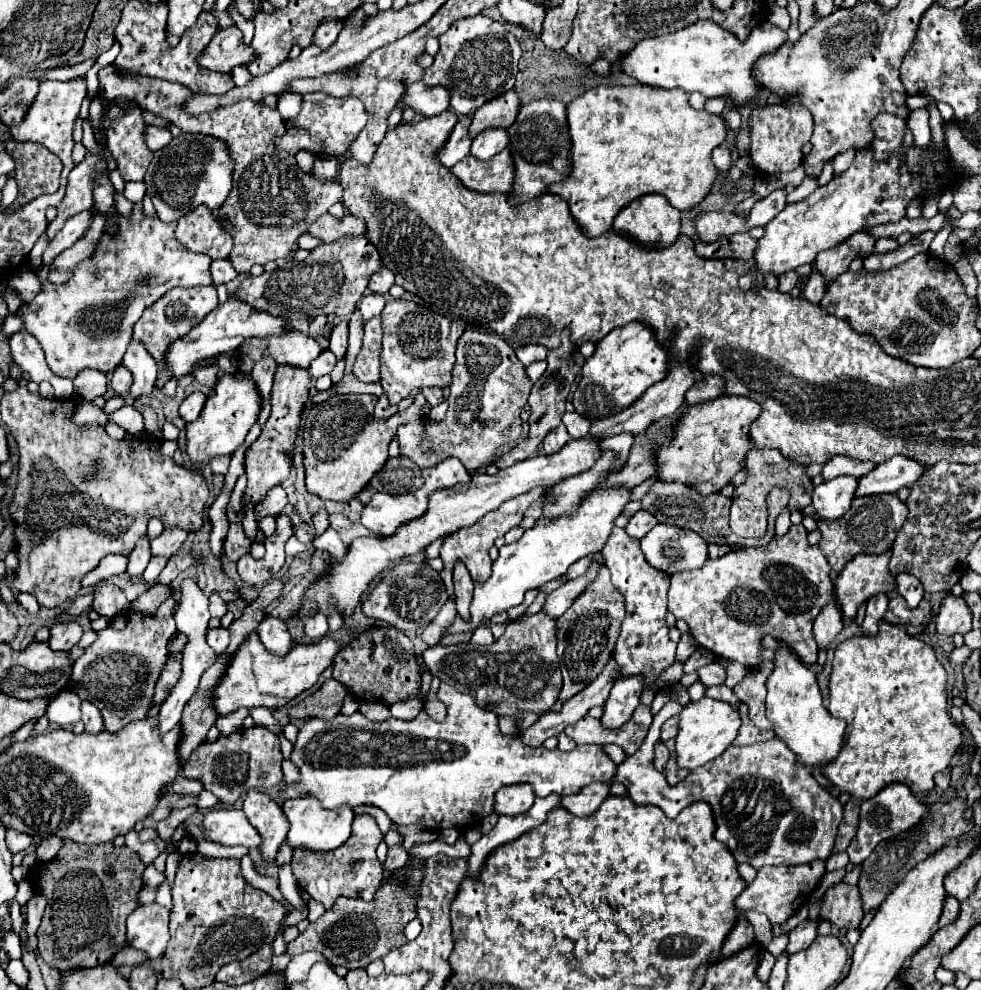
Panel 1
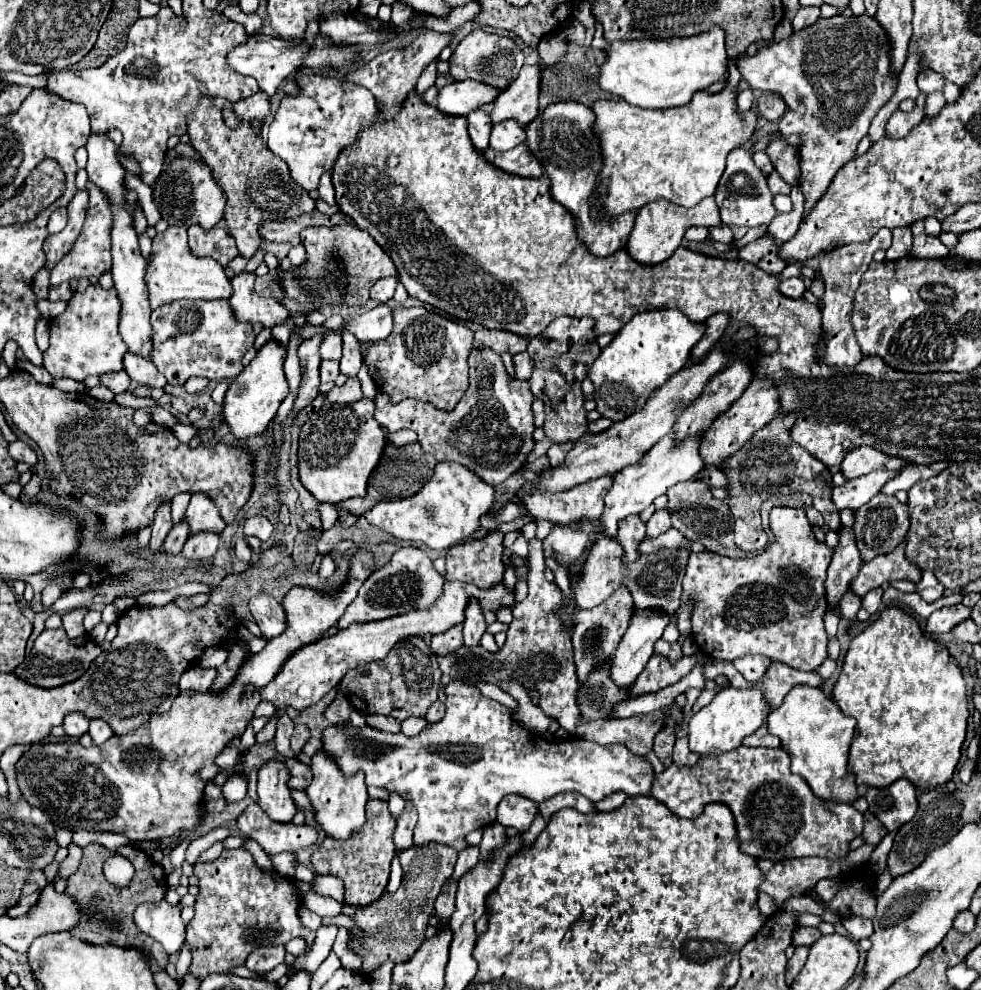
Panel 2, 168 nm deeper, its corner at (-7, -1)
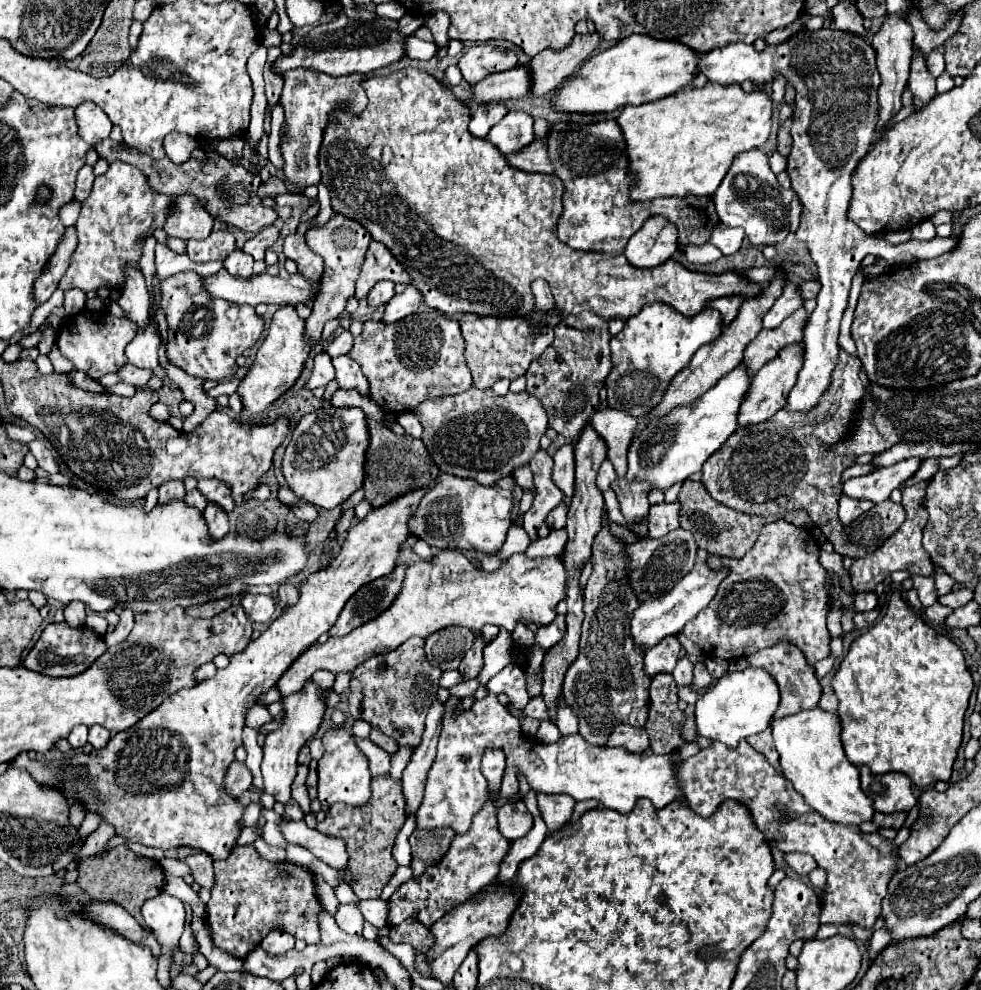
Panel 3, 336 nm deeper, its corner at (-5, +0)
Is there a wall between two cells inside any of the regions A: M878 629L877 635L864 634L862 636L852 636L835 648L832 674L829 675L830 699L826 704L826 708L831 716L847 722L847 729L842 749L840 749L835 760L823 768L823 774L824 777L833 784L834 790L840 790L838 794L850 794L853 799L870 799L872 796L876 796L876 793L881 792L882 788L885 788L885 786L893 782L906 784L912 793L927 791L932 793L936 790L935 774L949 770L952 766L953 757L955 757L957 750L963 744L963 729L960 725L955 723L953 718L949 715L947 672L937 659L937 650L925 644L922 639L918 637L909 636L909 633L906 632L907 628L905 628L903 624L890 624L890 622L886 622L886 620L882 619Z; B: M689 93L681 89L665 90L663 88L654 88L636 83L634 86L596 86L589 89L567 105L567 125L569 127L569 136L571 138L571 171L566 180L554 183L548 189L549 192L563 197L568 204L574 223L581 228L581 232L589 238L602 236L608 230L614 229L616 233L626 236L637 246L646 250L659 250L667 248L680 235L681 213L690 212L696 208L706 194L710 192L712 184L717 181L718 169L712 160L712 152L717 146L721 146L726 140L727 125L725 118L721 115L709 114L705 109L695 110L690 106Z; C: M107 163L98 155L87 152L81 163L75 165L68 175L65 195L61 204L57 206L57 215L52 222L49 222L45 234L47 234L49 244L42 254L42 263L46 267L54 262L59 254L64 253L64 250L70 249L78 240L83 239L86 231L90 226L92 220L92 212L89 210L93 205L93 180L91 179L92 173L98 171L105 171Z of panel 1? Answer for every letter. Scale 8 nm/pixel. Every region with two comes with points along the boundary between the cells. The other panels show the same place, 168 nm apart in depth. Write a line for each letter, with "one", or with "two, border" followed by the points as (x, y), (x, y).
A: one
B: two, border (680, 211), (672, 206), (662, 195), (646, 193), (630, 201), (614, 217), (613, 228)
C: two, border (88, 209), (84, 209), (72, 216), (50, 241)

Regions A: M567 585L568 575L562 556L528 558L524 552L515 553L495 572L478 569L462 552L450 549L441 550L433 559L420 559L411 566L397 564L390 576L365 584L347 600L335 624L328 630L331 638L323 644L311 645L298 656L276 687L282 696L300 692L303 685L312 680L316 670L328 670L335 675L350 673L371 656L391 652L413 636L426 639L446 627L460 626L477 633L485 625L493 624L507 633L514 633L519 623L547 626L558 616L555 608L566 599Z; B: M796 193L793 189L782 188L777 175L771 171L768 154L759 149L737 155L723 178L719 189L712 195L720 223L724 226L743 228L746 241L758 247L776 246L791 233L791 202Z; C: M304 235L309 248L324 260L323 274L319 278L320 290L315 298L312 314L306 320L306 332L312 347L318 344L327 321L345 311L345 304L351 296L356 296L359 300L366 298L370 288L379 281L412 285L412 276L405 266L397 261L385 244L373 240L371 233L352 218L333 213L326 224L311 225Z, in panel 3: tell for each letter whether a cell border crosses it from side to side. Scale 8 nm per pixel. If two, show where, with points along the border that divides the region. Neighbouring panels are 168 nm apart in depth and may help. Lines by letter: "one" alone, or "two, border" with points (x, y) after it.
A: two, border (406, 567), (402, 586), (389, 607), (373, 619), (366, 621), (348, 633), (331, 637)
B: one
C: two, border (373, 240), (366, 250), (362, 266), (355, 280), (354, 295)

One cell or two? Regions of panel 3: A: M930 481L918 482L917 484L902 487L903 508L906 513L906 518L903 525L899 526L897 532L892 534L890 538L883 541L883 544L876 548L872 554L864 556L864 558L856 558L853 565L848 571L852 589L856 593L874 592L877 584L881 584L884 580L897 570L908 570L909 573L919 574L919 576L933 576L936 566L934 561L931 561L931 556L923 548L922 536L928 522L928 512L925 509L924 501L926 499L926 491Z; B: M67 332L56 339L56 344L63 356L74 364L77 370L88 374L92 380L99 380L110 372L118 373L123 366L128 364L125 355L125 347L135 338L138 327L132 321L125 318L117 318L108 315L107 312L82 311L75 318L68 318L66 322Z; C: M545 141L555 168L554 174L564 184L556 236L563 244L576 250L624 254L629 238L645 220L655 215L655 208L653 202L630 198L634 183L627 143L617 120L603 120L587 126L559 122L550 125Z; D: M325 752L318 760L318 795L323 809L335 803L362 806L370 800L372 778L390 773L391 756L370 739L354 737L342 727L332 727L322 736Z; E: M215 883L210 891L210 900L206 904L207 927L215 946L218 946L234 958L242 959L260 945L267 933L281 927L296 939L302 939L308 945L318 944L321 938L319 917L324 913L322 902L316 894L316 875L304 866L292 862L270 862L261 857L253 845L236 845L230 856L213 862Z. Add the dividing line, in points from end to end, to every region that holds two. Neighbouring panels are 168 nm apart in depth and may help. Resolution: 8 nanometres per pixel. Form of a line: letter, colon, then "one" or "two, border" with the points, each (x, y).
A: one
B: one
C: one
D: two, border (354, 737), (354, 741), (367, 759), (372, 777)
E: one

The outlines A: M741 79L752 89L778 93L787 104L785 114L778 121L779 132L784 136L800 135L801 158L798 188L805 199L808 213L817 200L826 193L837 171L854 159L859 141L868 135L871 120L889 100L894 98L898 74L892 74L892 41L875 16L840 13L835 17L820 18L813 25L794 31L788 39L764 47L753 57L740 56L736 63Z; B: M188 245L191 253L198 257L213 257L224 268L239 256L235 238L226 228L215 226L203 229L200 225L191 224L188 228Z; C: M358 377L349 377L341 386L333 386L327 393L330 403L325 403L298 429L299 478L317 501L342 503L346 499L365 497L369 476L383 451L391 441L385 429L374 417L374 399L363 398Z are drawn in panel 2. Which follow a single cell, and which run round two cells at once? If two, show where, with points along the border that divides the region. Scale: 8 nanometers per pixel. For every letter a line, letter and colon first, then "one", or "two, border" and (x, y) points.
A: one
B: one
C: two, border (362, 398), (349, 403), (330, 402)

